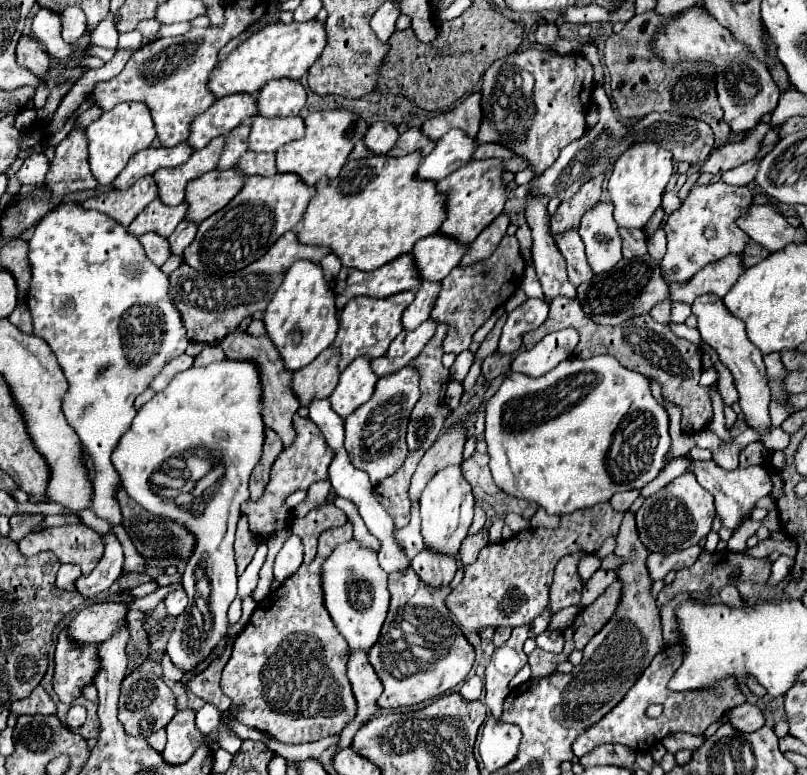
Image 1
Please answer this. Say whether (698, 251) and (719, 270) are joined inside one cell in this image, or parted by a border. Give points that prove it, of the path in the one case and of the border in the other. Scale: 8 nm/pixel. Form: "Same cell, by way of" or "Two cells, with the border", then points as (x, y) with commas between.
Two cells, with the border (689, 280), (692, 280), (693, 276), (698, 271), (701, 271), (701, 268), (706, 267), (706, 265), (719, 261), (732, 253), (741, 254)

